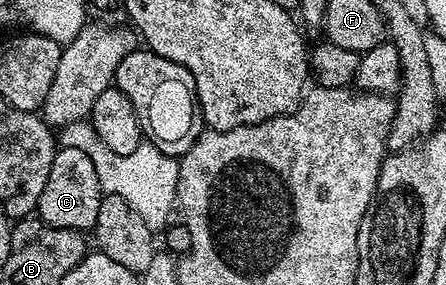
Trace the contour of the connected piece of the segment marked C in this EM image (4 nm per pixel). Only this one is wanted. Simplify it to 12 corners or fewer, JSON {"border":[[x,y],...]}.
{"border":[[54,152],[36,215],[86,233],[104,192],[92,157]]}

